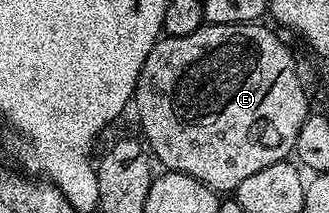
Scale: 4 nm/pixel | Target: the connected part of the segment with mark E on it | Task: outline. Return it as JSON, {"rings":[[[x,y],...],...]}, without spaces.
{"rings":[[[205,23],[195,33],[187,33],[187,37],[158,39],[151,53],[147,53],[132,102],[135,107],[137,103],[140,134],[151,155],[153,150],[152,158],[157,158],[165,171],[178,171],[197,179],[215,193],[233,193],[251,173],[259,173],[267,165],[284,163],[294,154],[299,129],[311,114],[309,95],[301,84],[292,49],[263,24]]]}

